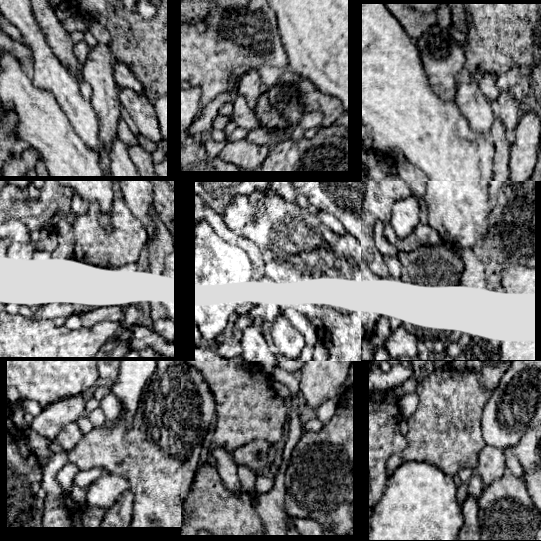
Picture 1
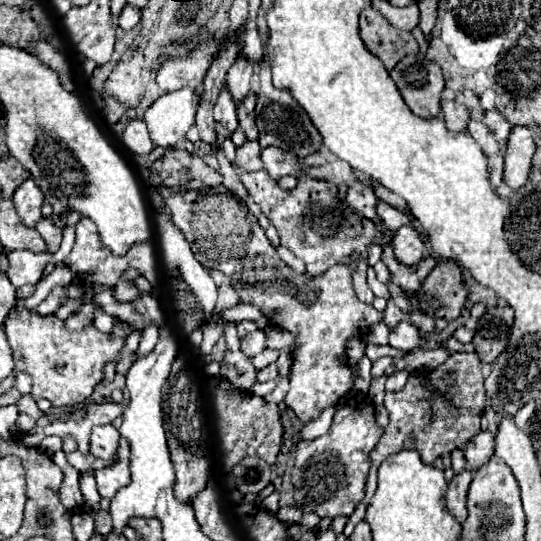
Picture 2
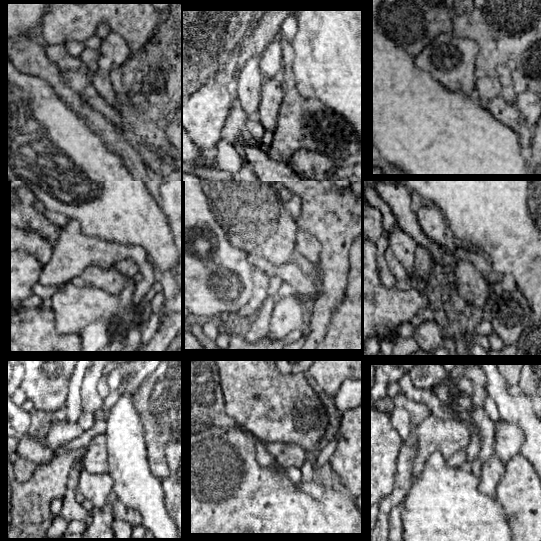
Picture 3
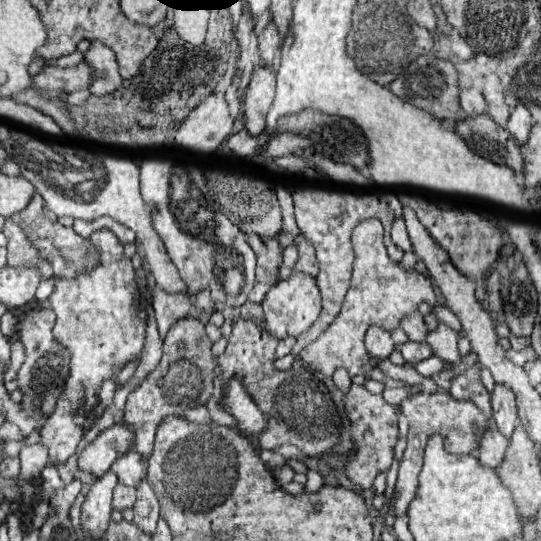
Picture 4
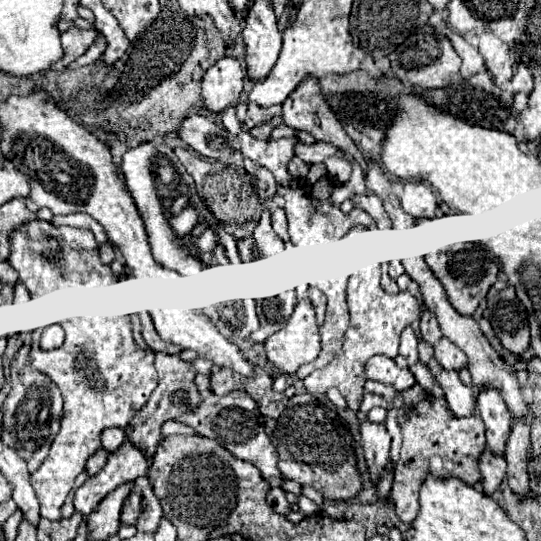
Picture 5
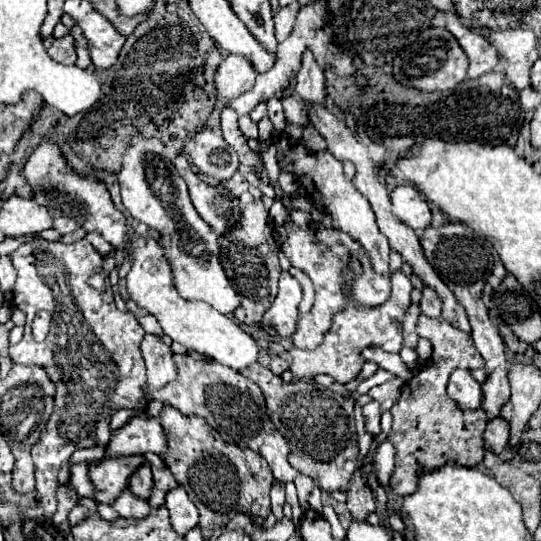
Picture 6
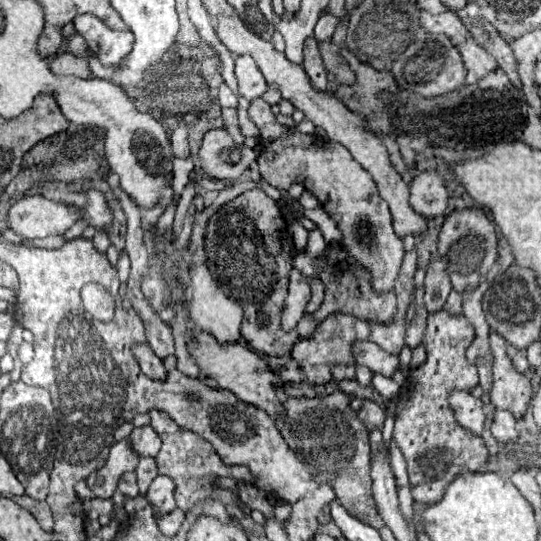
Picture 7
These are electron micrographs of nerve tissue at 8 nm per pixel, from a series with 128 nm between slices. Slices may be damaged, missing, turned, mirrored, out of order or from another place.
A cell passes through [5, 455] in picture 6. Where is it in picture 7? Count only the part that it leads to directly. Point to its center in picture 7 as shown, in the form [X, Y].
[0, 482]

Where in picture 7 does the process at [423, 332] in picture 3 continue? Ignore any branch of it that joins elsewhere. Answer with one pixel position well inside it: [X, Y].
[469, 410]

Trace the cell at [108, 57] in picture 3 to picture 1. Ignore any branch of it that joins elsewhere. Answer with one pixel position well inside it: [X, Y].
[98, 71]

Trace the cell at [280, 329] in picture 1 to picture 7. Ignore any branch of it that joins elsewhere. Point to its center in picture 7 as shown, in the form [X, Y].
[299, 285]

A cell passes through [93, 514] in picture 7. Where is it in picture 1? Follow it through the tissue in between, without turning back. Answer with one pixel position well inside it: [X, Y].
[70, 437]

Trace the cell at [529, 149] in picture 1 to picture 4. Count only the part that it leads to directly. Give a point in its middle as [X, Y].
[538, 156]

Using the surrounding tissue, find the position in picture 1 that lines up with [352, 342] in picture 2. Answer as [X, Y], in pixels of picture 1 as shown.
[365, 351]

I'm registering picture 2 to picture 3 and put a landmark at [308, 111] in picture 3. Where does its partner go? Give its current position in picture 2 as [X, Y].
[284, 107]

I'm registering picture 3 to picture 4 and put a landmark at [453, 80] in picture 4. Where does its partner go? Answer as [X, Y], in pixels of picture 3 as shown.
[471, 56]

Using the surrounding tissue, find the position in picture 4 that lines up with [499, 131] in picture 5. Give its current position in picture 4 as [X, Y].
[505, 170]

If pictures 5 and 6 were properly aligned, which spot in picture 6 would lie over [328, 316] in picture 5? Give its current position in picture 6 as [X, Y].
[318, 300]

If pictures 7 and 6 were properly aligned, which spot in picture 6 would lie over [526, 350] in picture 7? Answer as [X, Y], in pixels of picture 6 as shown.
[535, 345]

